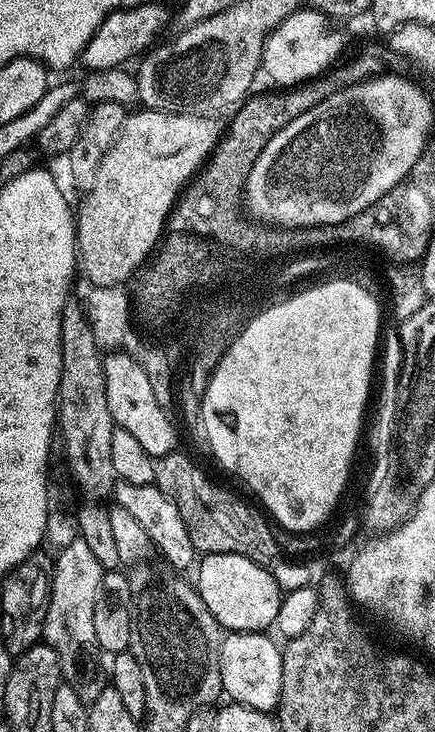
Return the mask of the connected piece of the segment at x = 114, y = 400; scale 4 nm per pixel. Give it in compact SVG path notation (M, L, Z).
M117 350L104 356L104 377L106 378L106 402L115 427L134 434L142 450L154 458L177 451L176 428L167 416L165 405L155 397L150 378L143 363L132 359L124 351Z

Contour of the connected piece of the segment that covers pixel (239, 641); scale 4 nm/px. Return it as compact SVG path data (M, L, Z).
M228 632L220 641L220 686L229 701L271 713L282 694L281 645L264 632Z

